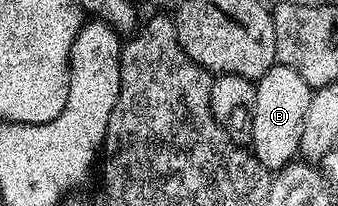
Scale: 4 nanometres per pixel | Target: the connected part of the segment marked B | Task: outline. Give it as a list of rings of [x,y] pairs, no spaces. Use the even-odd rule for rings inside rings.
[[[279,65],[271,67],[256,83],[256,100],[252,110],[252,141],[250,150],[269,171],[273,173],[279,171],[281,167],[293,162],[300,155],[302,129],[306,121],[306,109],[310,109],[312,92],[313,88],[308,87],[306,81],[302,81],[302,77],[298,77],[298,73],[294,73],[294,69]]]

